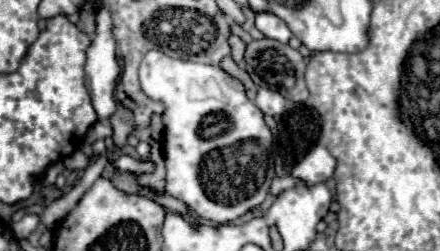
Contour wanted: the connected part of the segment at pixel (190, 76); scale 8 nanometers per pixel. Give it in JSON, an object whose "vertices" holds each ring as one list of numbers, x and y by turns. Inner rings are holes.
{"vertices":[[151,50,145,54,139,66,141,88,149,98,157,98,165,104,163,114,163,156,165,156,165,194,175,196,185,202,193,212,201,218,211,220,215,224,227,224,251,208,259,206,267,194,273,172,271,158,271,130,263,120,263,112,245,96,243,84,235,80,231,74,223,72,219,66,185,62,165,56,161,50]]}

